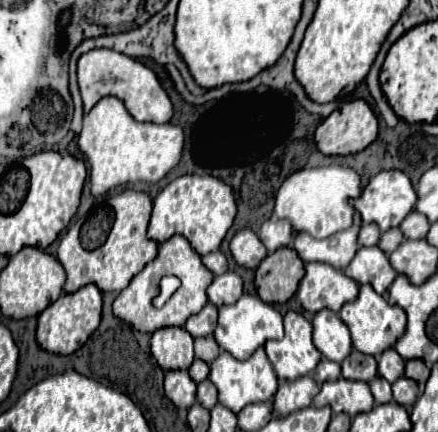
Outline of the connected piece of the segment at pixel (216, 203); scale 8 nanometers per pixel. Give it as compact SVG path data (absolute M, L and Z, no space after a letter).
M186 174L171 181L153 201L153 213L147 235L153 241L163 243L175 233L179 233L191 243L191 247L199 255L207 255L219 249L223 237L233 225L235 213L237 213L237 205L229 185L221 183L212 175Z

